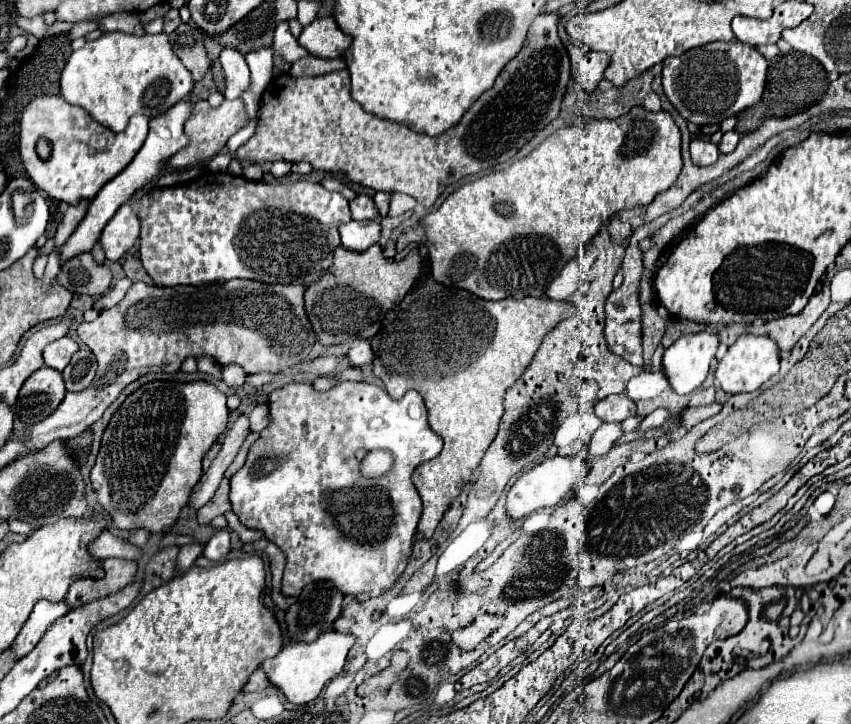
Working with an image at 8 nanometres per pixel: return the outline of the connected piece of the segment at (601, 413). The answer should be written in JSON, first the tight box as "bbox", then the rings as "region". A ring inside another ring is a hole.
{"bbox":[595,395,635,423],"region":[[[609,395],[595,405],[595,415],[605,423],[621,423],[627,417],[635,415],[635,403],[625,395]]]}

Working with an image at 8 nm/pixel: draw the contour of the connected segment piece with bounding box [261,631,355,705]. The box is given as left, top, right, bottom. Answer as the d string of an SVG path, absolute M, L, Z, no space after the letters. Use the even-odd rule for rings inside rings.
M327 631L327 633L321 633L311 643L291 643L287 647L283 647L279 651L279 655L275 655L273 659L263 661L261 669L269 677L269 683L283 691L283 695L285 695L285 699L289 703L303 705L303 703L309 703L309 701L317 699L321 689L333 677L337 677L343 671L347 653L353 647L353 643L355 643L353 635L345 635L345 633L337 633L337 631Z

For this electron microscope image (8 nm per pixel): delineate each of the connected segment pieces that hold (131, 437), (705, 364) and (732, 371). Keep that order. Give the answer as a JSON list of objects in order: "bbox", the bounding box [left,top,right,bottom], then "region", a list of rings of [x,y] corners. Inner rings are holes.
[{"bbox":[91,381,229,533],"region":[[[151,381],[133,391],[123,405],[111,417],[97,461],[91,469],[91,485],[97,491],[99,505],[111,515],[113,525],[119,529],[145,527],[151,533],[159,533],[171,527],[181,509],[187,505],[189,493],[201,477],[201,459],[207,449],[217,441],[229,423],[229,409],[225,393],[207,381]]]},{"bbox":[663,331,717,395],"region":[[[703,331],[679,337],[665,351],[663,371],[677,395],[687,395],[705,381],[717,345],[717,335]]]},{"bbox":[715,335,779,393],"region":[[[741,335],[723,355],[715,369],[715,377],[721,383],[721,389],[727,393],[745,393],[759,389],[779,371],[779,349],[767,335]]]}]

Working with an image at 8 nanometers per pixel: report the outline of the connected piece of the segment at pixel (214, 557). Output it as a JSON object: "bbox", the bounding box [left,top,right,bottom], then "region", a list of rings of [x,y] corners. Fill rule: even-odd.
{"bbox":[203,529,229,561],"region":[[[221,529],[221,531],[217,531],[211,539],[209,539],[209,543],[205,545],[205,549],[203,549],[203,555],[207,557],[207,559],[211,559],[211,561],[221,561],[221,559],[225,559],[227,557],[227,553],[229,553],[229,531],[227,529]]]}

